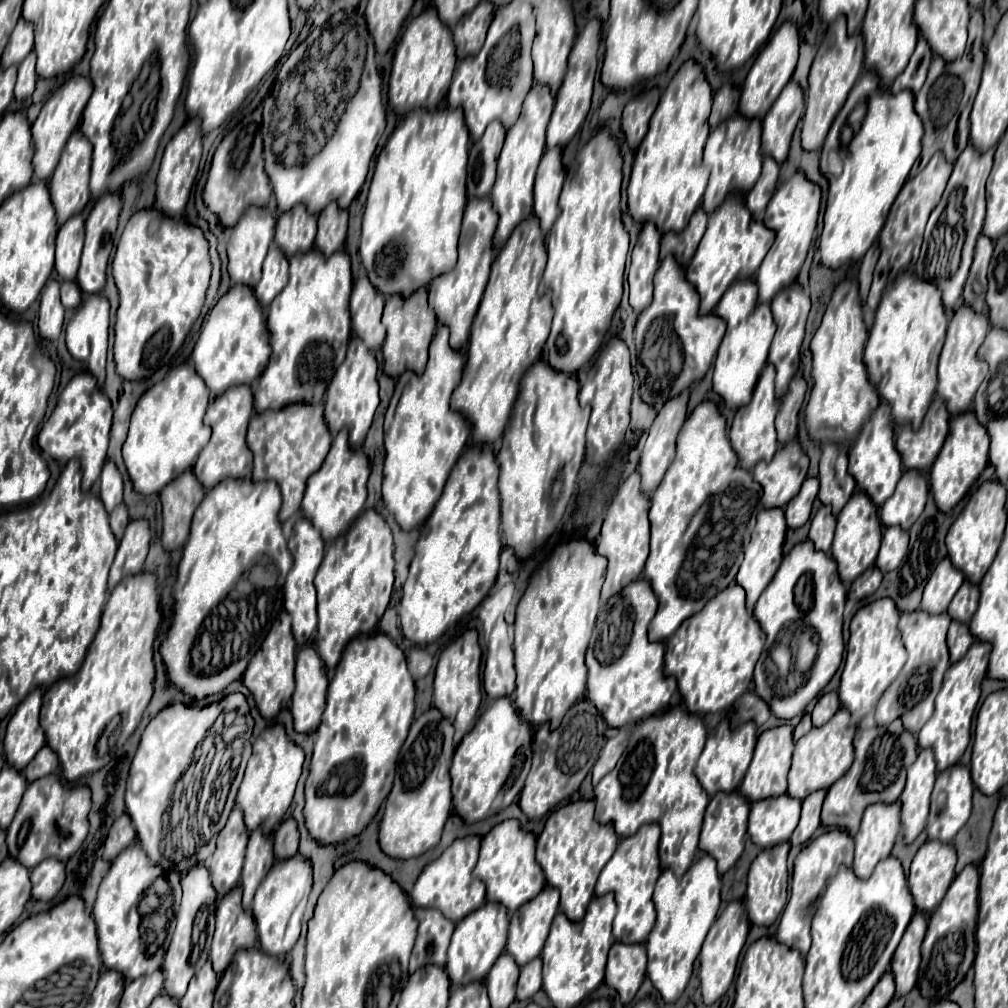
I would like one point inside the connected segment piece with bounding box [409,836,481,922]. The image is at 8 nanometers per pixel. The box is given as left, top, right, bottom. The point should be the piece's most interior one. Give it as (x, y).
(444, 884)

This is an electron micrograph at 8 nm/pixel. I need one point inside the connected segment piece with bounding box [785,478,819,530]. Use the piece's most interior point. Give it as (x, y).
(798, 511)

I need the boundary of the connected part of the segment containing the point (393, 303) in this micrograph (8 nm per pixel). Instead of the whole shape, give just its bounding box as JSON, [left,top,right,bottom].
[383,290,437,380]

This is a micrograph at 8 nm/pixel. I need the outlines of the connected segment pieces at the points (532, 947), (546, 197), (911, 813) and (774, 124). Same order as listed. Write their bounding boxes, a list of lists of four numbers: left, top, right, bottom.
[[507,886,559,966],[535,150,565,236],[901,750,937,844],[763,80,803,164]]

